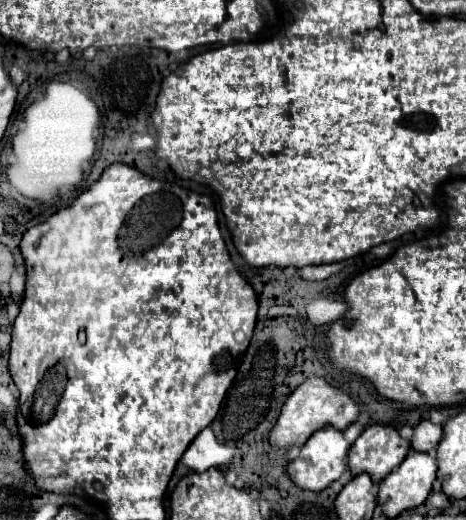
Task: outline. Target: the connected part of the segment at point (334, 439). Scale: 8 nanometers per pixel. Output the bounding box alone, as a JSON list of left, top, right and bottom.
[286,426,350,492]

